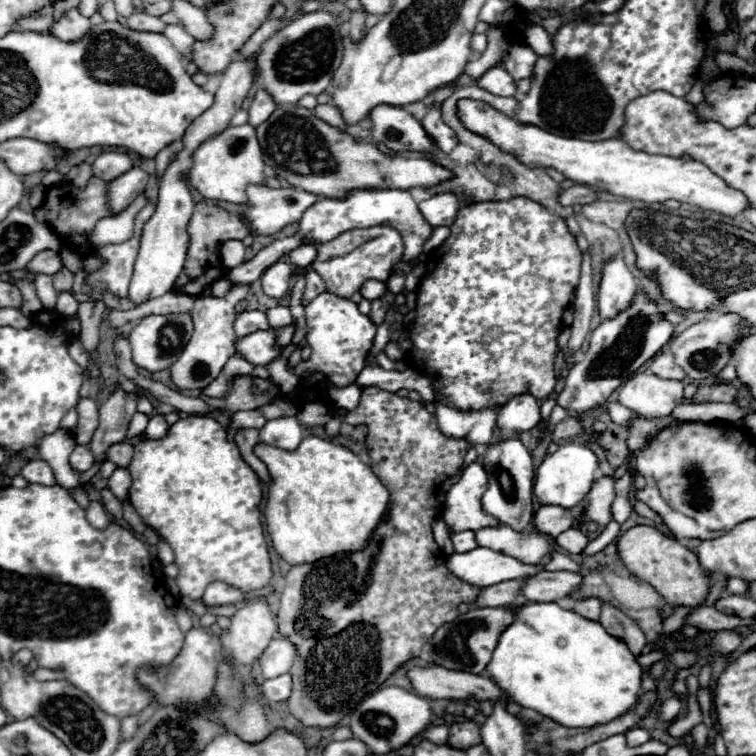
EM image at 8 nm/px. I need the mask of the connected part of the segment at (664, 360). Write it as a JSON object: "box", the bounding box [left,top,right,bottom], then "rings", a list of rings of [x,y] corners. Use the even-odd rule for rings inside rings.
{"box":[650,352,686,380],"rings":[[[662,352],[658,356],[652,358],[650,362],[650,370],[660,376],[660,378],[674,378],[674,380],[684,380],[686,372],[682,372],[682,368],[678,368],[678,364],[674,364],[674,356]]]}

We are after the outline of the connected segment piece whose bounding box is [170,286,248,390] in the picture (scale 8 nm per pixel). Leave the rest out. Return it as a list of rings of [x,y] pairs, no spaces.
[[[232,286],[232,290],[224,298],[212,298],[212,296],[200,296],[194,302],[192,308],[192,320],[194,320],[194,334],[190,342],[186,344],[184,352],[176,360],[176,364],[170,366],[170,374],[174,384],[184,390],[184,388],[198,388],[204,390],[224,368],[230,356],[238,356],[236,350],[236,334],[234,334],[234,320],[236,320],[236,310],[234,306],[244,300],[248,294],[248,286]]]

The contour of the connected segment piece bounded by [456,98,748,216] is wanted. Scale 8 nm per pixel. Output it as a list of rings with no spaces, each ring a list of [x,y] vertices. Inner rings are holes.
[[[462,98],[458,100],[456,108],[458,108],[458,118],[466,130],[490,140],[496,148],[514,156],[528,168],[538,168],[538,166],[554,168],[562,172],[566,178],[570,178],[572,182],[588,184],[598,190],[606,190],[614,196],[642,200],[648,204],[666,202],[674,198],[678,202],[686,202],[704,210],[726,214],[726,216],[738,216],[744,208],[748,208],[746,196],[730,188],[720,176],[716,176],[702,162],[670,158],[670,156],[652,156],[652,154],[630,148],[622,138],[586,142],[578,138],[558,136],[534,124],[522,124],[516,118],[506,116],[504,112],[496,110],[494,106],[482,100]]]

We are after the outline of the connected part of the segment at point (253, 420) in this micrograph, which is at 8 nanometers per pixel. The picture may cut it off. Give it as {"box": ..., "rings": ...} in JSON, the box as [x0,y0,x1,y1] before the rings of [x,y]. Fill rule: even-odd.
{"box":[228,410,266,434],"rings":[[[246,410],[246,412],[234,412],[232,416],[232,424],[228,426],[228,432],[234,434],[234,430],[238,428],[262,428],[266,424],[266,418],[260,410]]]}

